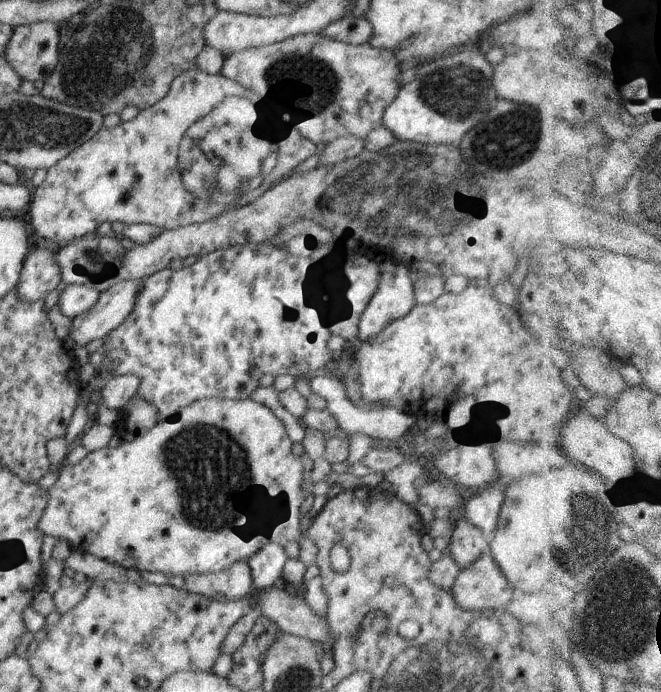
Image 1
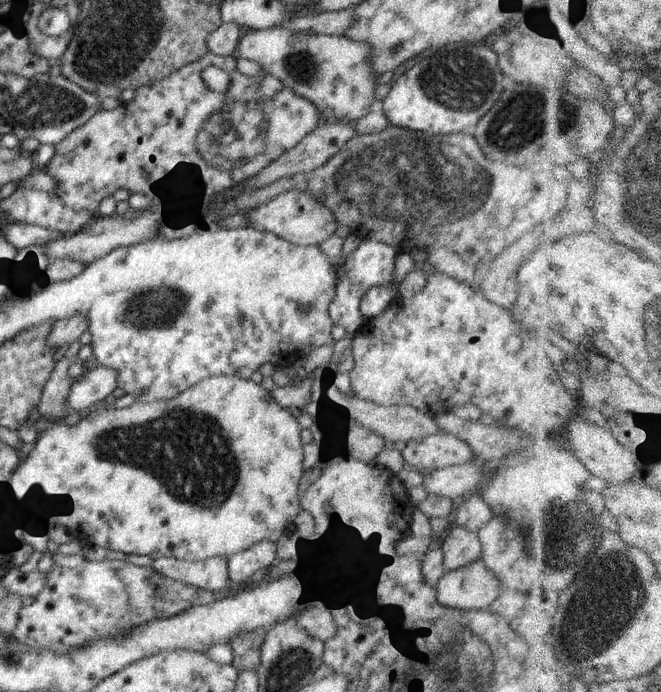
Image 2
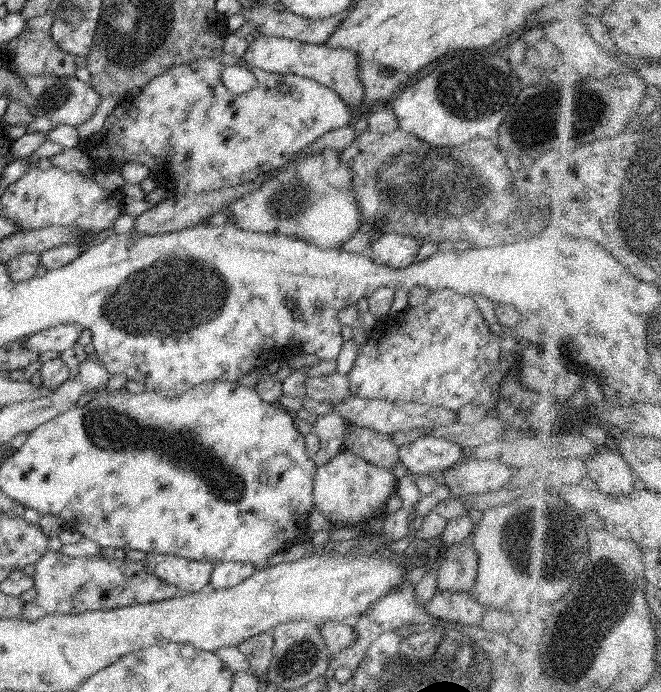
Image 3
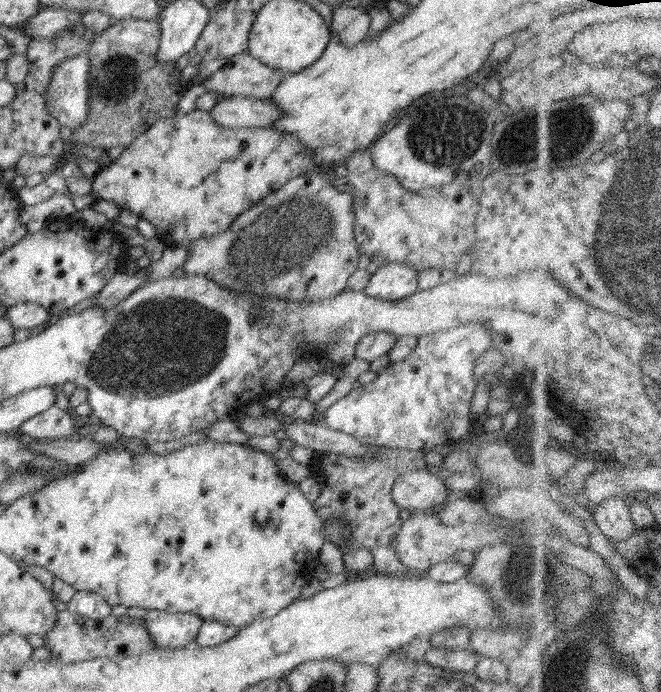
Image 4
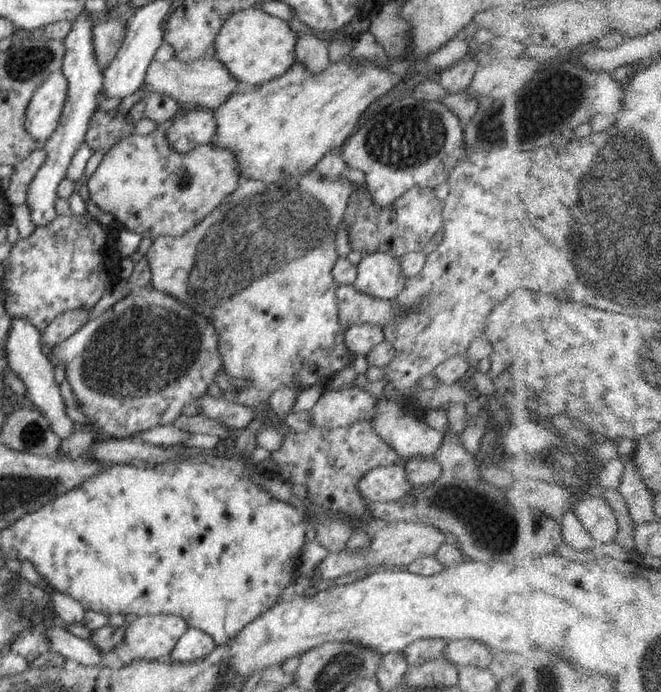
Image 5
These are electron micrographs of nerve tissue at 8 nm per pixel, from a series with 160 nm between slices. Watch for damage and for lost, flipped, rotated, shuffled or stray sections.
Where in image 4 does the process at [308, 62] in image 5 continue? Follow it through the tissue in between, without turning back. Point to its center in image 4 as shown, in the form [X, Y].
[351, 24]

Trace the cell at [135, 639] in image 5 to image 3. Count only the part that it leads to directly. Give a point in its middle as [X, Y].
[188, 577]

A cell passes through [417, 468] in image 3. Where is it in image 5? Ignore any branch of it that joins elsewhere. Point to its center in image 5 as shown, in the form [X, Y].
[387, 483]

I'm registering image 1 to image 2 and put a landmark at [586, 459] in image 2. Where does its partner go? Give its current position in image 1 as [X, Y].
[592, 467]

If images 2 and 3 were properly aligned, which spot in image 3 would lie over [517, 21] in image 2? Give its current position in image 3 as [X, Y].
[533, 27]

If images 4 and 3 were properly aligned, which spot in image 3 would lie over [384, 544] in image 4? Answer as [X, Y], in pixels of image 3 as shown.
[386, 503]

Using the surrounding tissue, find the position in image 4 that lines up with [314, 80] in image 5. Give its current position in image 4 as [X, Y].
[347, 81]

